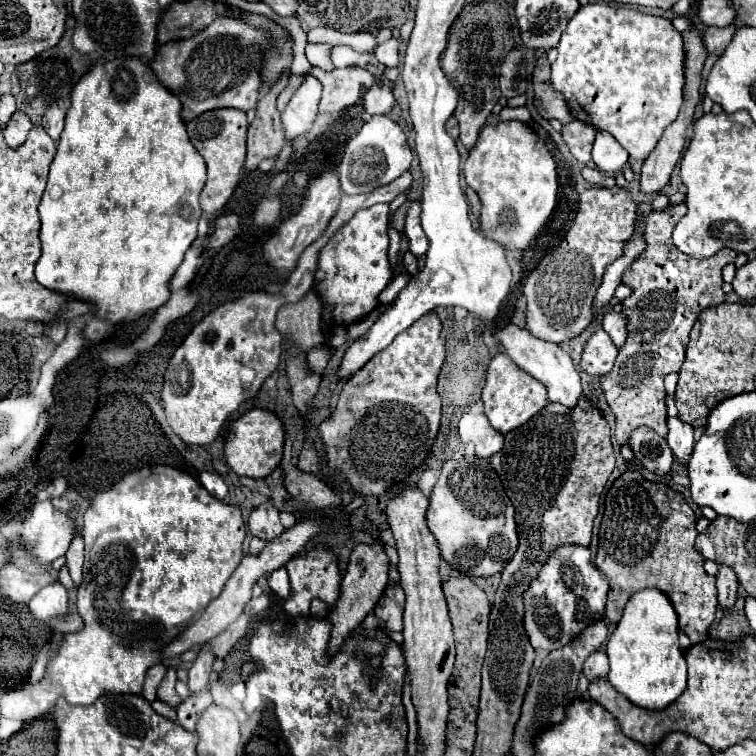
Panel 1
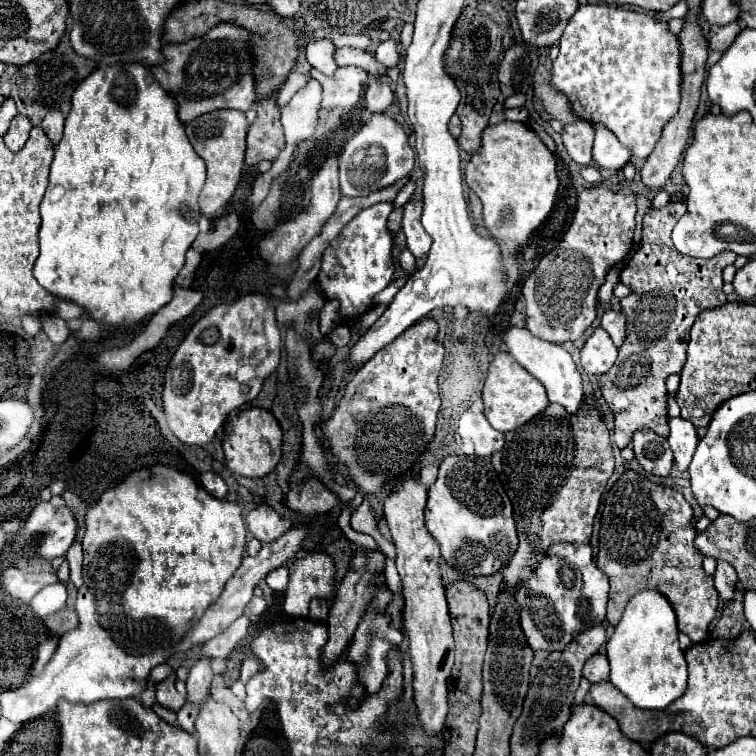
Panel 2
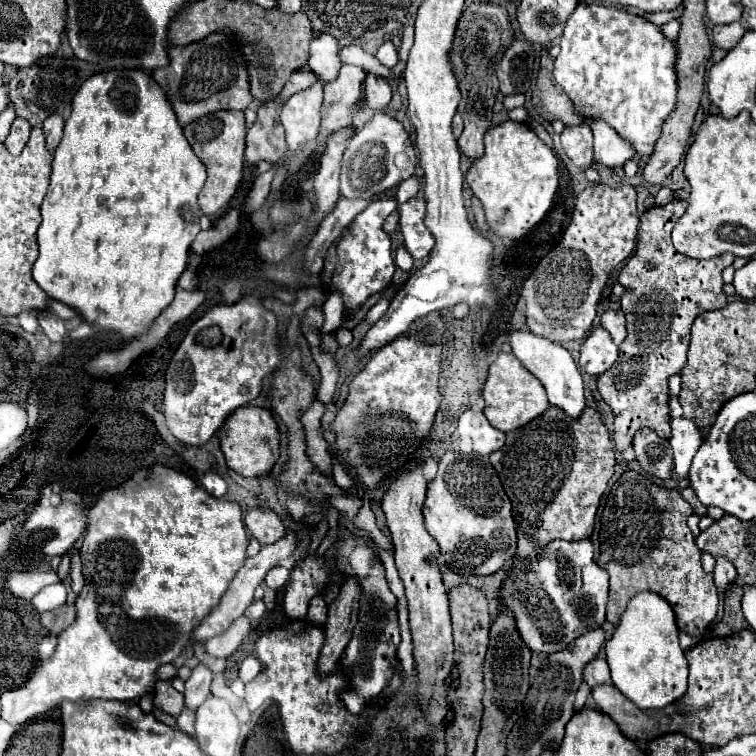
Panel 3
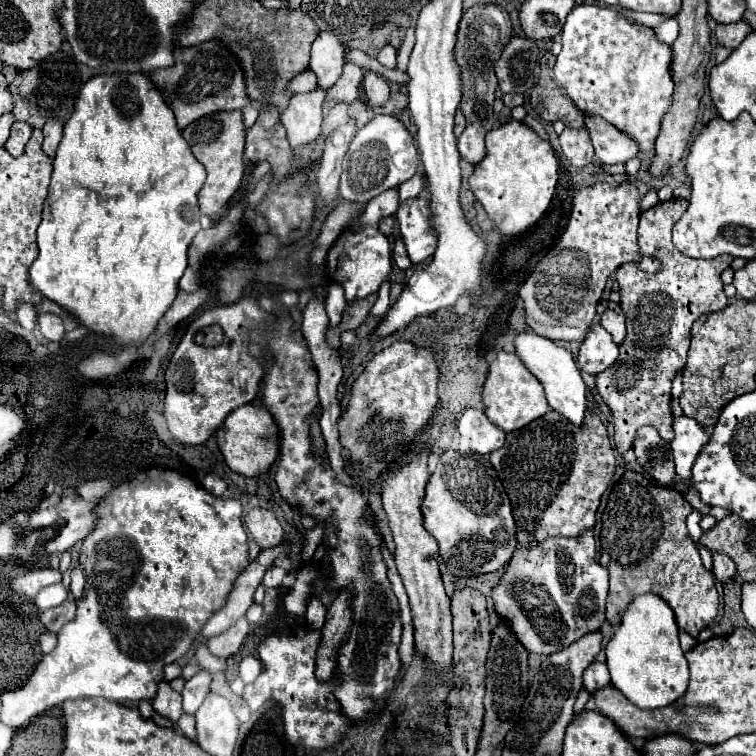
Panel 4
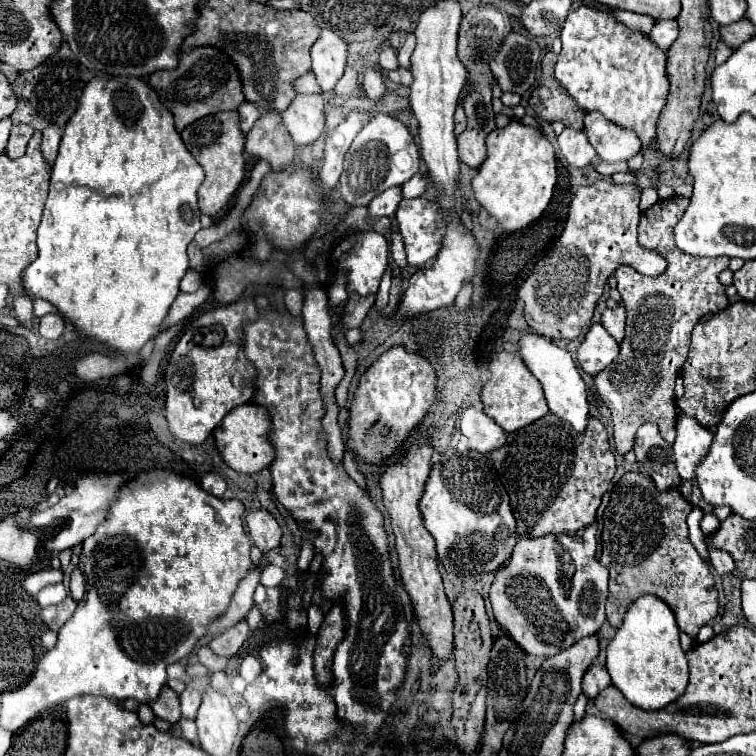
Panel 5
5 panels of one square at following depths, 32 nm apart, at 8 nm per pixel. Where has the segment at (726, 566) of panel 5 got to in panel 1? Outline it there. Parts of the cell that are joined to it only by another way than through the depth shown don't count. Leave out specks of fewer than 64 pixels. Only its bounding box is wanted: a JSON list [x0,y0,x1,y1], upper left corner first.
[716,566,738,612]

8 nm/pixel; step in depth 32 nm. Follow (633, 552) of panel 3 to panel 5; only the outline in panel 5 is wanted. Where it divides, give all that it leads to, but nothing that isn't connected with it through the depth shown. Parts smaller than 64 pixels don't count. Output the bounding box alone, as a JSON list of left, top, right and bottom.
[600,472,718,638]

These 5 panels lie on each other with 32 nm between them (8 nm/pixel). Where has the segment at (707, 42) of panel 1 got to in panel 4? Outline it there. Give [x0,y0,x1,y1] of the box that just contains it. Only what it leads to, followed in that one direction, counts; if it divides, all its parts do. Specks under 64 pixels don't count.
[714,20,752,50]

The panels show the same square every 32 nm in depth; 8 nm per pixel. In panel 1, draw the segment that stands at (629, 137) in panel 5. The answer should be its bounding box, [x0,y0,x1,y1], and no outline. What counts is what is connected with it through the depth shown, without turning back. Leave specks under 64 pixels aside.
[592,130,628,174]

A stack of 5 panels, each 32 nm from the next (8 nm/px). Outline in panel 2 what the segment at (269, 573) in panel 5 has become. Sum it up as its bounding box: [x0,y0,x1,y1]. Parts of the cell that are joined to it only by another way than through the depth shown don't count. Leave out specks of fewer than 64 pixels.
[266,566,288,594]

